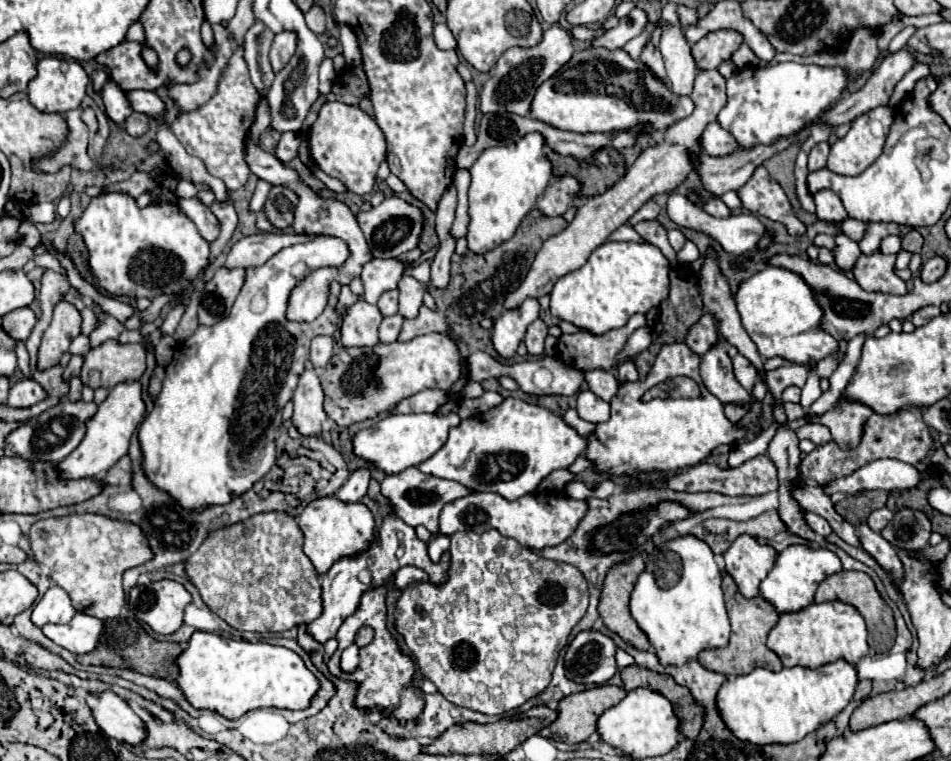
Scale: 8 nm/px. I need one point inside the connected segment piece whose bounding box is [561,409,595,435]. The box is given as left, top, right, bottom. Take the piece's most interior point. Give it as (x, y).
(570, 416)

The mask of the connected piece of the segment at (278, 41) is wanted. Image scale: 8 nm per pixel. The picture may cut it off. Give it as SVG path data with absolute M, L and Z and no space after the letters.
M283 31L283 33L275 35L271 51L269 51L269 59L271 59L271 65L273 65L275 73L281 71L289 63L295 47L297 47L297 37L293 33Z

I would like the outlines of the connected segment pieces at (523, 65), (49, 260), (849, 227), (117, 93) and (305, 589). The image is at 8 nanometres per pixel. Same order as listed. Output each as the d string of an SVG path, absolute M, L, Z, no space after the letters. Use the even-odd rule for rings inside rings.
M549 27L543 31L541 43L535 47L511 47L507 49L497 65L491 69L489 81L483 85L481 91L481 111L483 113L517 113L529 115L529 103L533 99L533 91L551 75L555 75L569 59L573 57L571 37L561 27Z
M43 253L43 255L35 255L33 257L33 261L35 261L35 265L39 265L39 267L43 267L43 269L53 269L53 271L61 271L63 275L65 275L65 271L61 269L61 265L57 263L57 259L53 257L53 255L47 255L47 253Z
M843 219L843 221L835 223L835 225L839 227L841 233L845 233L849 239L853 239L857 243L863 239L863 235L867 231L867 225L863 221L855 221L855 219Z
M109 81L109 83L105 85L105 91L101 93L101 97L103 97L103 105L105 105L105 115L107 115L113 123L123 125L123 123L131 117L131 113L133 113L131 103L127 101L125 93L123 93L113 81Z
M283 511L259 513L253 515L253 519L211 533L199 547L199 551L185 561L185 569L193 585L199 589L205 605L233 629L279 633L297 625L311 623L313 619L317 619L317 615L321 615L319 575L301 547L303 547L303 533L295 517L285 515Z

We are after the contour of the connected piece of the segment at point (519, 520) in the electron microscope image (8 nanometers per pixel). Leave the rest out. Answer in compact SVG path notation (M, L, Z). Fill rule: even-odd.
M471 493L461 499L455 499L447 503L441 509L439 515L439 531L443 535L453 535L457 531L475 531L475 533L485 533L489 529L501 531L505 537L513 537L525 547L553 547L563 543L577 527L577 523L583 519L587 513L587 503L585 501L575 501L567 495L557 495L557 493L531 493L523 495L517 501L507 501L501 499L501 495L493 493Z

